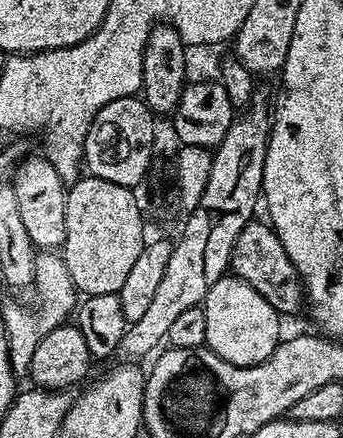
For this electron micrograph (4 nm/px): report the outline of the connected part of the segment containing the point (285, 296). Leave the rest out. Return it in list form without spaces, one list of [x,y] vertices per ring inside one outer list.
[[[254,218],[249,221],[247,226],[243,226],[243,230],[235,242],[229,259],[232,275],[238,276],[243,282],[247,282],[252,288],[259,290],[259,294],[263,294],[263,298],[267,298],[267,302],[271,302],[271,306],[279,314],[297,312],[300,308],[302,311],[301,275],[295,270],[291,258],[287,258],[287,250],[283,250],[283,242],[279,242],[272,227],[265,222],[260,224],[259,220]]]

